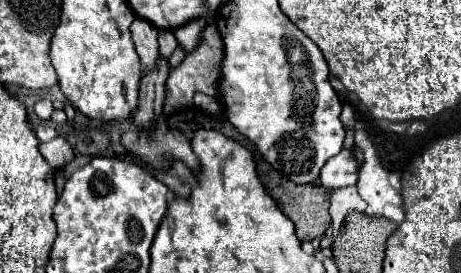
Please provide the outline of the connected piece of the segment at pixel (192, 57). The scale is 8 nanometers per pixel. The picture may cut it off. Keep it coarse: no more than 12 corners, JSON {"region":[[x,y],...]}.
{"region":[[215,24],[167,78],[165,114],[203,92],[217,102],[223,38]]}

